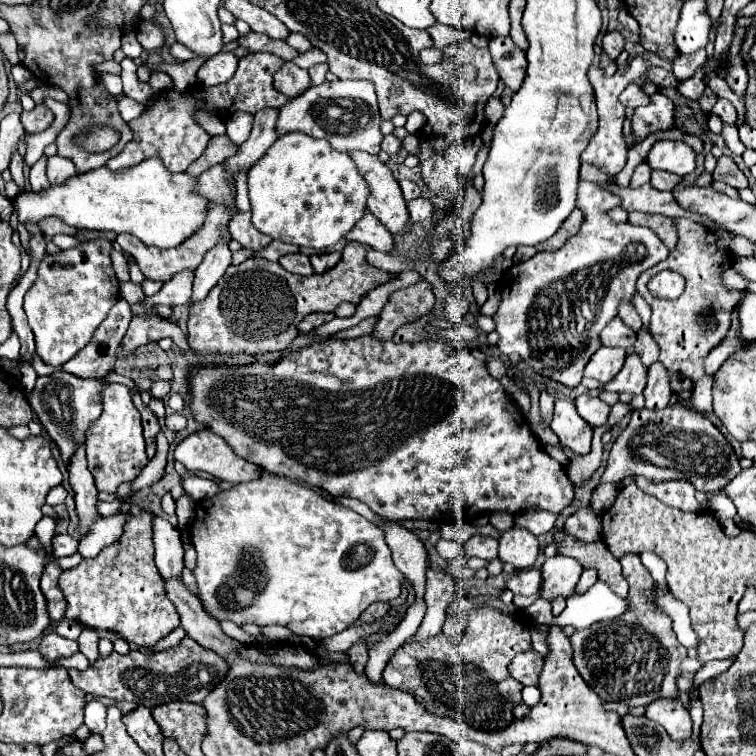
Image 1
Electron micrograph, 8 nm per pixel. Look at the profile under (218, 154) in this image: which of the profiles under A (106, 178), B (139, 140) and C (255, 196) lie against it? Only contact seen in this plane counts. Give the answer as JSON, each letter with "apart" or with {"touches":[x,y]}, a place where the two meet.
{"A":{"touches":[191,175]},"B":{"touches":[200,154]},"C":"apart"}

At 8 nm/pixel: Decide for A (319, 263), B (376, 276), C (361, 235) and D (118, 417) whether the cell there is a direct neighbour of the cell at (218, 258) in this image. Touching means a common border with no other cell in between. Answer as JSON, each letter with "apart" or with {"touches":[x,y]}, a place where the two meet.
{"A":"apart","B":{"touches":[214,285]},"C":"apart","D":"apart"}

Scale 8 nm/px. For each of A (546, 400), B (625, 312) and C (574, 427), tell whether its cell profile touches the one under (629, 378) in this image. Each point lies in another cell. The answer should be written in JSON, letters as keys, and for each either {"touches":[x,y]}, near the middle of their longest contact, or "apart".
{"A":"apart","B":"apart","C":"apart"}

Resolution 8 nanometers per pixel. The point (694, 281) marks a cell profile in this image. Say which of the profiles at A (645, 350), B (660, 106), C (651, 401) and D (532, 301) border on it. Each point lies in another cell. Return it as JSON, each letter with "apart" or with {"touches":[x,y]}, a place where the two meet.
{"A":{"touches":[655,342]},"B":"apart","C":{"touches":[663,365]},"D":{"touches":[650,267]}}

